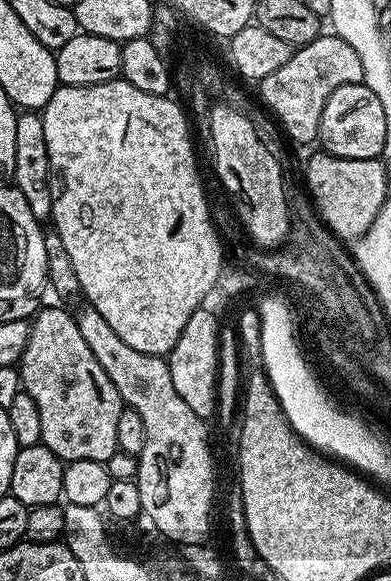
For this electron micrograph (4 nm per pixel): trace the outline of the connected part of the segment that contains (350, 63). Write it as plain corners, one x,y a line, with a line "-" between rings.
321,33
304,46
297,46
284,65
258,83
258,89
264,98
263,106
271,112
288,139
290,137
296,143
315,144
320,133
322,109
326,109
330,93
334,93
334,89
342,89
342,85
362,82
365,82
365,77
358,53
342,41
339,33

